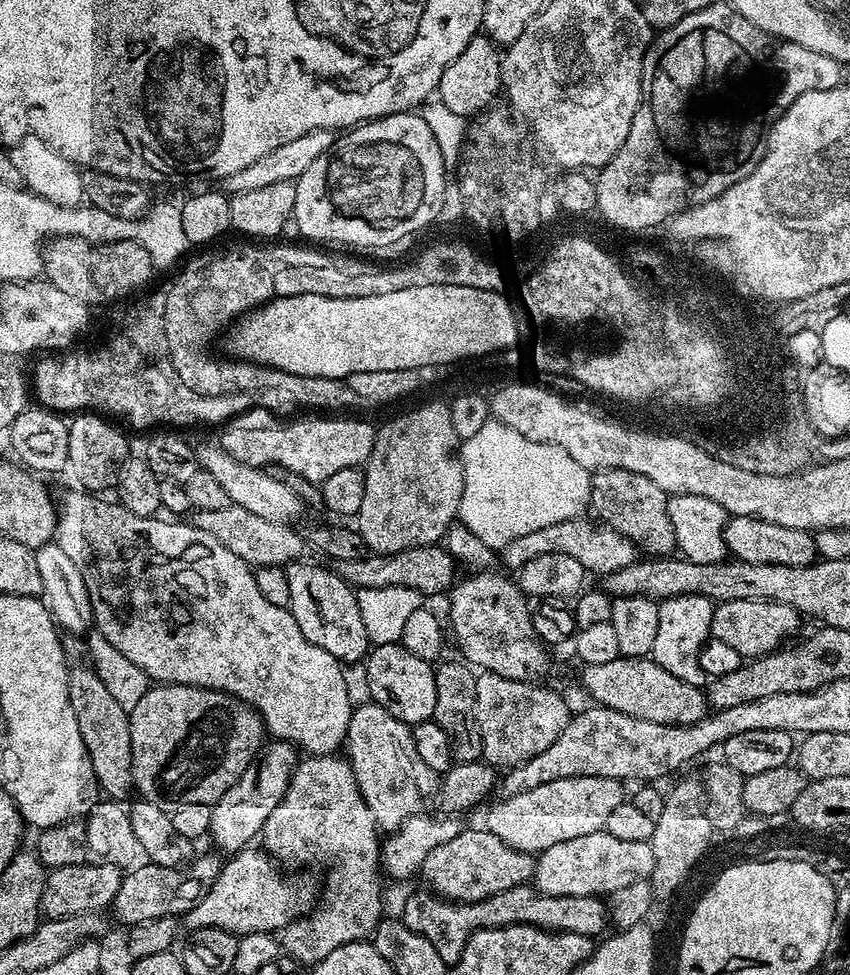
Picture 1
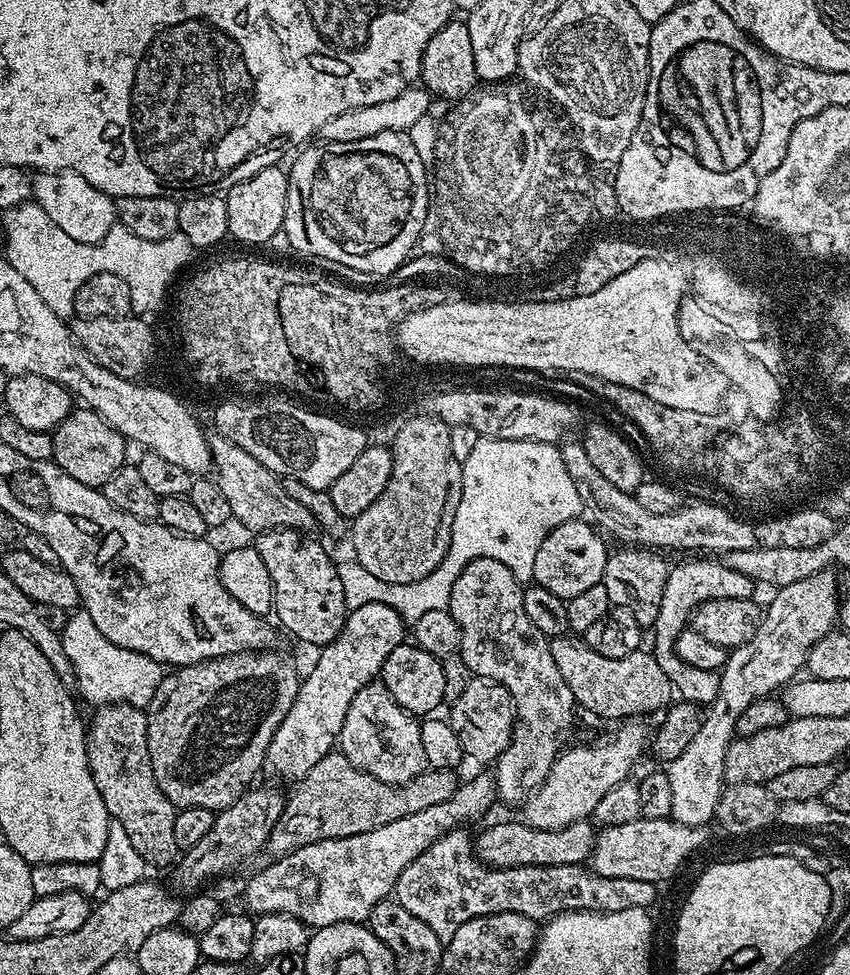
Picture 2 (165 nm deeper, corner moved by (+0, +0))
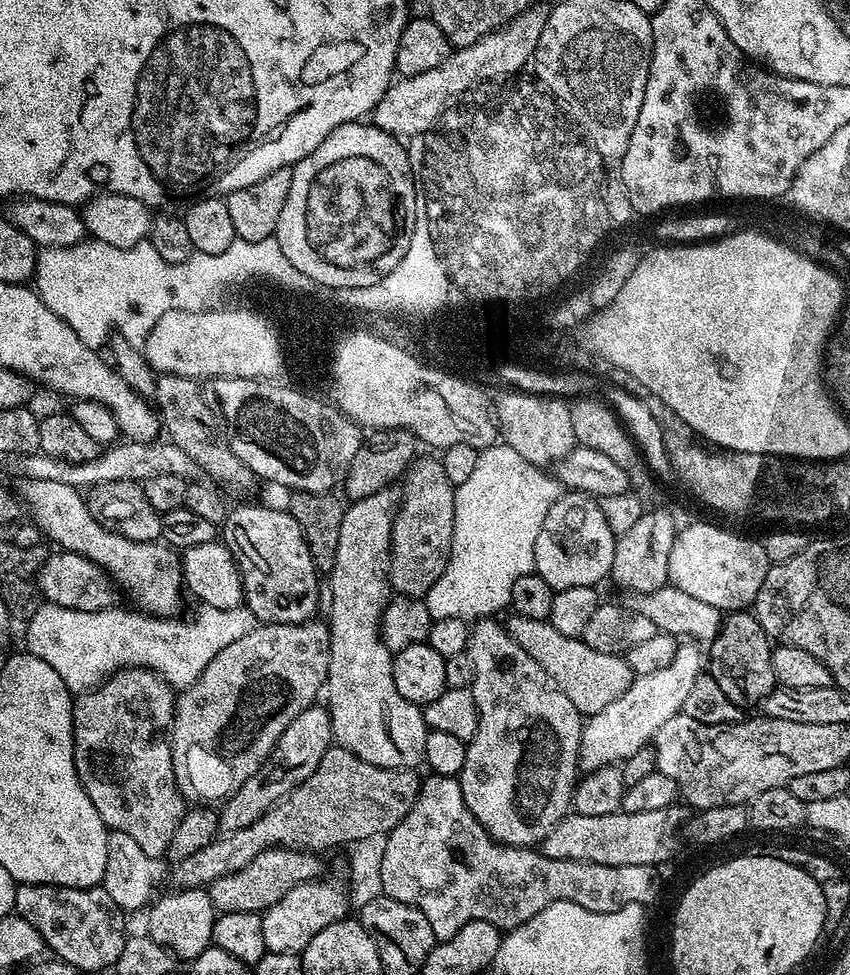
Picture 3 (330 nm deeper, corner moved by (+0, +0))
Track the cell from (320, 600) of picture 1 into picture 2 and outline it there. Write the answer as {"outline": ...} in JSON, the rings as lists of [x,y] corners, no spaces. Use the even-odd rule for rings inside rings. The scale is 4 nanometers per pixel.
{"outline":[[[277,528],[271,532],[261,532],[255,537],[254,546],[258,554],[262,554],[262,562],[266,562],[266,570],[270,570],[270,582],[274,586],[274,616],[280,619],[279,627],[305,640],[308,644],[323,646],[342,630],[344,620],[350,609],[346,606],[346,598],[342,594],[342,578],[338,578],[337,561],[328,557],[328,552],[316,541],[315,535],[289,528]]]}

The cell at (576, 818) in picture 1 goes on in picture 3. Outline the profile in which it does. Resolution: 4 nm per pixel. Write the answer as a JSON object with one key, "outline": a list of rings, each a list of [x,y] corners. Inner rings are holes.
{"outline":[[[681,639],[668,666],[662,666],[662,670],[653,670],[650,674],[636,676],[622,698],[614,698],[610,706],[587,717],[580,730],[579,763],[588,770],[600,768],[604,764],[619,765],[628,760],[630,754],[638,754],[638,750],[649,747],[652,737],[663,723],[683,713],[688,692],[702,674],[700,648],[697,641]]]}

